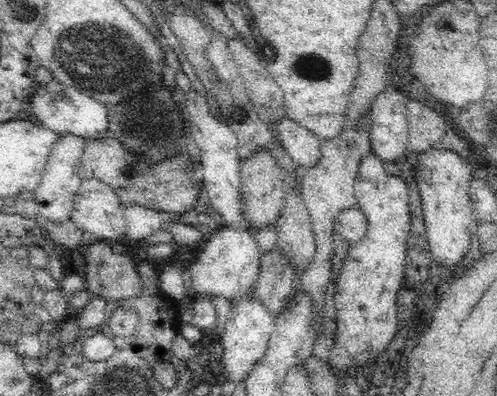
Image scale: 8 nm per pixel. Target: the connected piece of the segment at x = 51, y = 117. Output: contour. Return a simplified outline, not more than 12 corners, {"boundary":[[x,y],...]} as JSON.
{"boundary":[[55,79],[36,86],[33,120],[91,141],[107,131],[107,109]]}

